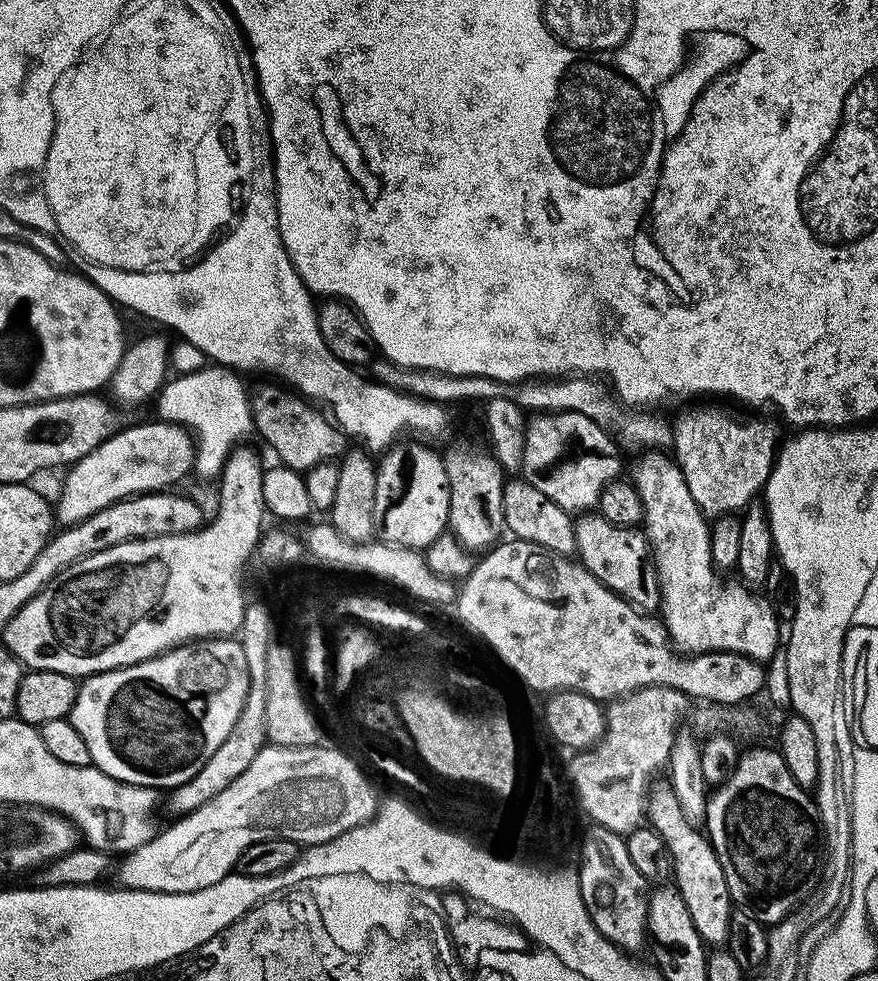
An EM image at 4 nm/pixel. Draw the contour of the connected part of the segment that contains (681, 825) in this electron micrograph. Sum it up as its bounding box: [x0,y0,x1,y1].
[646,783,734,945]

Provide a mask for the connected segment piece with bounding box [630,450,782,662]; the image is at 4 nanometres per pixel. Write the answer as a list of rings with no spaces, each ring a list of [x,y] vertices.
[[[660,450],[645,451],[640,465],[630,475],[631,483],[636,486],[636,493],[644,507],[642,531],[652,547],[652,559],[656,562],[656,577],[660,579],[660,607],[664,612],[662,623],[668,632],[668,639],[681,653],[697,652],[737,652],[740,656],[749,656],[751,660],[768,662],[768,659],[779,653],[782,648],[782,621],[776,614],[773,601],[767,595],[757,594],[751,587],[743,583],[724,584],[720,581],[721,573],[712,564],[710,524],[698,502],[686,486],[686,478],[682,474],[675,459],[664,457]]]

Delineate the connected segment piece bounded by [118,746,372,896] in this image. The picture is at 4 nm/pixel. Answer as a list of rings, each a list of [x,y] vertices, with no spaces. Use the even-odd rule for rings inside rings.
[[[266,746],[246,766],[246,771],[238,774],[222,794],[210,798],[202,806],[198,806],[186,816],[181,816],[168,829],[157,831],[156,837],[138,850],[127,853],[124,860],[119,861],[119,887],[133,888],[143,892],[169,892],[182,894],[197,892],[203,888],[215,888],[219,880],[229,879],[235,869],[238,858],[246,846],[254,846],[254,842],[286,838],[301,846],[311,846],[330,842],[338,838],[346,830],[355,828],[355,822],[364,820],[372,812],[372,795],[365,787],[363,779],[356,775],[344,756],[337,756],[334,748],[326,752],[322,746],[314,748],[277,748]]]

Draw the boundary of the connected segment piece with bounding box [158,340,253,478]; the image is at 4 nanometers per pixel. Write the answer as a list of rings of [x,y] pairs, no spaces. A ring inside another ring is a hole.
[[[177,341],[170,350],[170,364],[180,372],[188,372],[177,380],[169,379],[158,393],[161,421],[183,425],[194,437],[195,475],[219,477],[224,470],[232,449],[241,443],[247,432],[253,431],[252,406],[249,393],[244,393],[244,384],[235,371],[223,366],[206,365],[206,357],[198,346]]]

